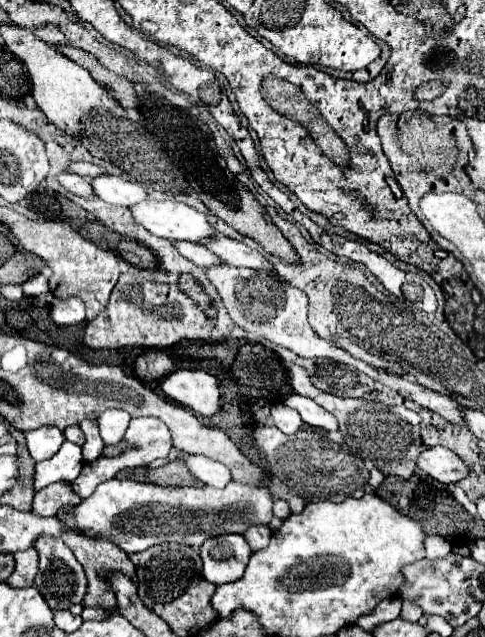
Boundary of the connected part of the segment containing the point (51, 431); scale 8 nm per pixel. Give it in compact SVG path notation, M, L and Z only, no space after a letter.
M44 425L34 431L28 431L26 443L28 443L28 451L30 451L32 459L38 463L38 461L44 461L44 459L50 459L52 455L56 455L60 445L64 443L64 435L60 433L60 429Z

